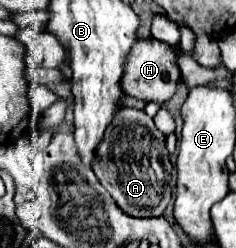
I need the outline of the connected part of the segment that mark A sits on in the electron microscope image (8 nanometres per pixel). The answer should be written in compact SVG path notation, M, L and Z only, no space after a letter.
M124 108L114 118L114 124L106 130L106 140L98 146L98 168L94 168L94 172L116 204L130 216L162 216L172 200L172 162L164 134L158 132L152 118L142 110Z

